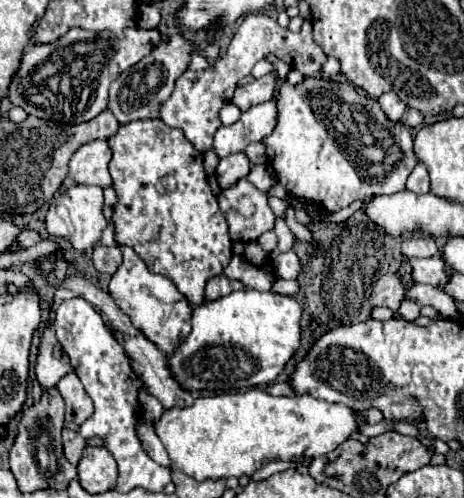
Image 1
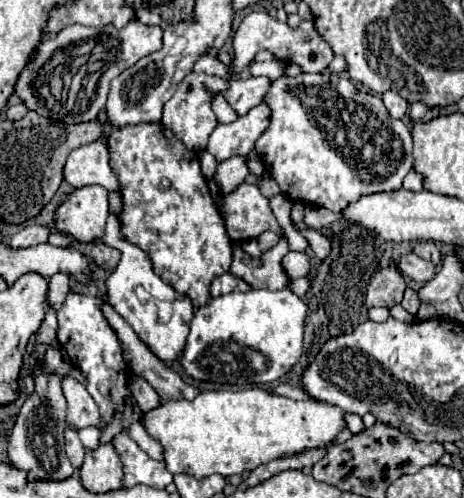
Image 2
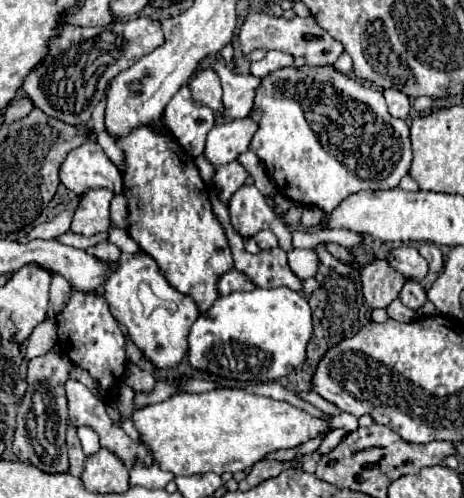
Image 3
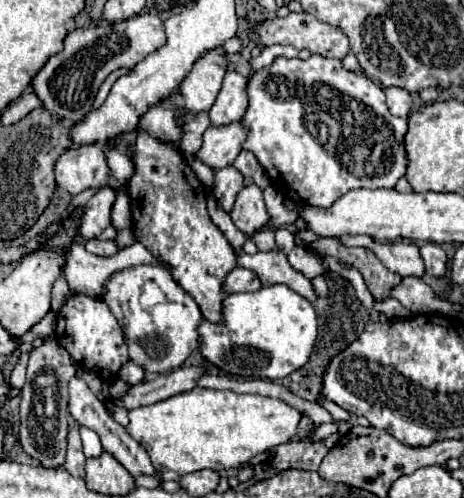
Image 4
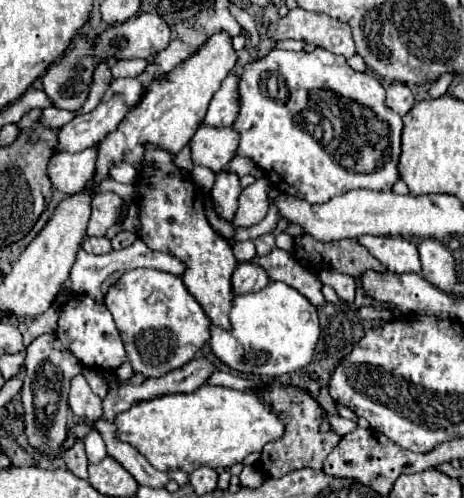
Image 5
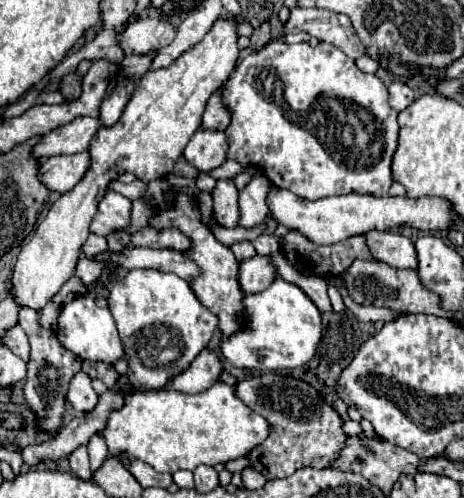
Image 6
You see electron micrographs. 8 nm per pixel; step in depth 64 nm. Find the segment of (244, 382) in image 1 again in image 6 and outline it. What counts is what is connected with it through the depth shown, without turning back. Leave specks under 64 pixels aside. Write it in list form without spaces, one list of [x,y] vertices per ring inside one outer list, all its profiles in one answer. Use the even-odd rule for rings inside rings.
[[[276,278],[264,292],[248,294],[244,306],[244,330],[220,344],[228,362],[244,370],[272,372],[292,370],[312,360],[322,338],[322,314],[296,284]]]

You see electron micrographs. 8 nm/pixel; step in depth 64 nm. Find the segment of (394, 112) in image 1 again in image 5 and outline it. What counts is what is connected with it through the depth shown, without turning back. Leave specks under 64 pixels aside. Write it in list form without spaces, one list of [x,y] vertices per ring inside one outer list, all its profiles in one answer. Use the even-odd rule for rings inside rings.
[[[390,84],[386,88],[386,104],[404,116],[412,106],[414,106],[414,96],[406,84]]]

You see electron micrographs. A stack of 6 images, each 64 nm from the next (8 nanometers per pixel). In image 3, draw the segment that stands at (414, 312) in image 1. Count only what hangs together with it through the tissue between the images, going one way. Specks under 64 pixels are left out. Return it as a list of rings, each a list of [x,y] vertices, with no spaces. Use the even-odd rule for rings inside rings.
[[[406,280],[406,284],[404,284],[404,288],[400,290],[400,296],[398,296],[398,298],[400,298],[402,304],[404,304],[406,308],[410,308],[410,310],[420,310],[420,308],[428,302],[426,290],[424,290],[416,280]]]

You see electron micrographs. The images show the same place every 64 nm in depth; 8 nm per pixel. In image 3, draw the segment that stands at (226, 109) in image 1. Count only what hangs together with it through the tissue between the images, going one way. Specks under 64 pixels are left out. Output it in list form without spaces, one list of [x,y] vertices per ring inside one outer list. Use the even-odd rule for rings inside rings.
[[[200,68],[194,72],[194,78],[190,80],[190,92],[196,104],[208,106],[212,110],[222,110],[222,86],[212,68]]]

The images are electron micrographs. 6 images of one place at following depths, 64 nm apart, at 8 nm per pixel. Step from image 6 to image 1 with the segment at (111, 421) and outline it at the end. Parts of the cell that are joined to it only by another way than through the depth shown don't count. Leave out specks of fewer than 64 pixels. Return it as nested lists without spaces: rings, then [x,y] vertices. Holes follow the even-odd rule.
[[[251,387],[243,392],[200,396],[194,400],[192,406],[168,408],[162,412],[160,420],[154,422],[154,430],[168,450],[168,456],[172,460],[170,468],[202,482],[206,478],[252,476],[260,466],[274,460],[298,462],[302,456],[324,456],[340,446],[344,440],[348,440],[348,436],[358,430],[360,422],[364,422],[364,416],[352,412],[348,406],[342,404],[328,404],[312,396],[272,396],[266,390]]]

